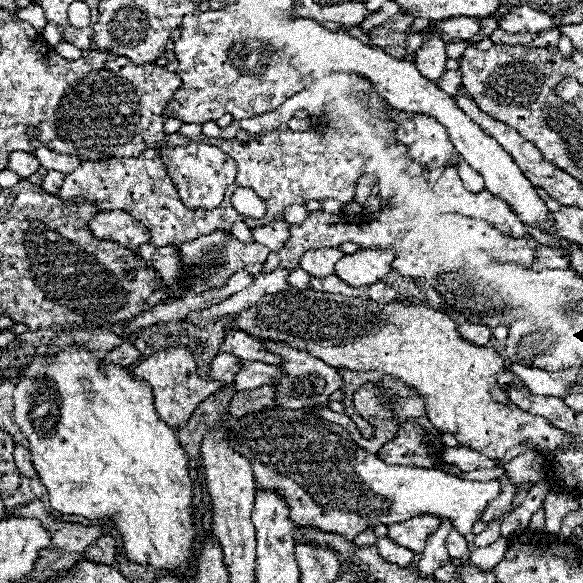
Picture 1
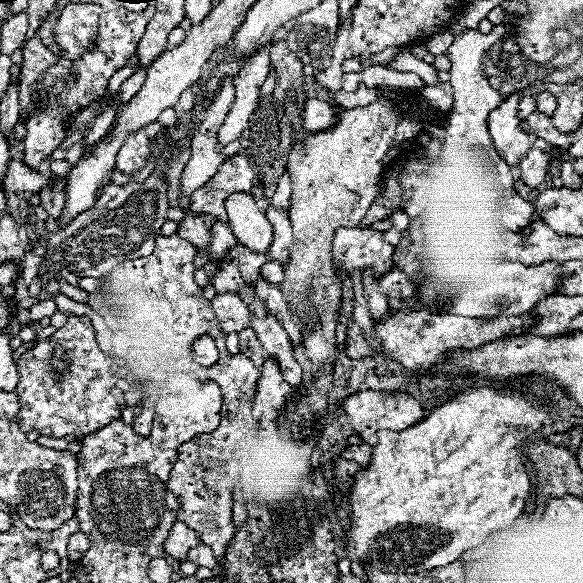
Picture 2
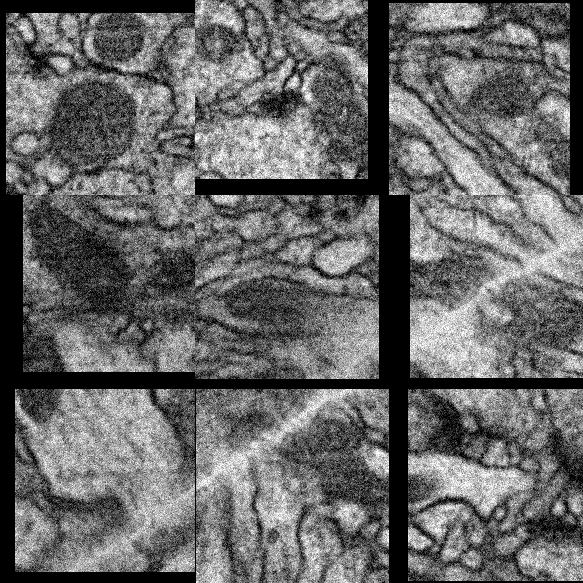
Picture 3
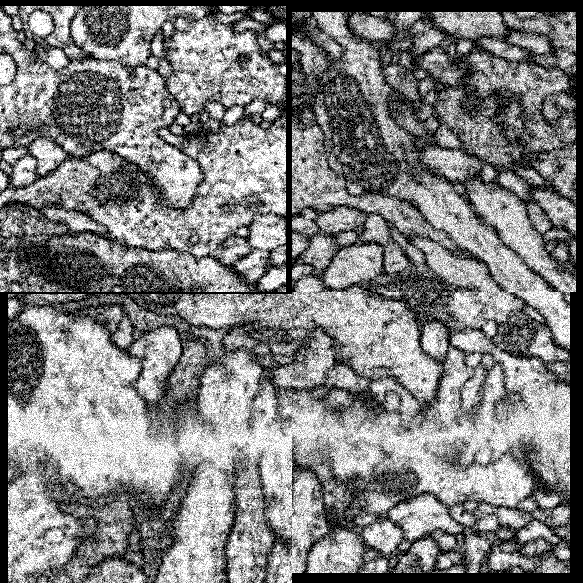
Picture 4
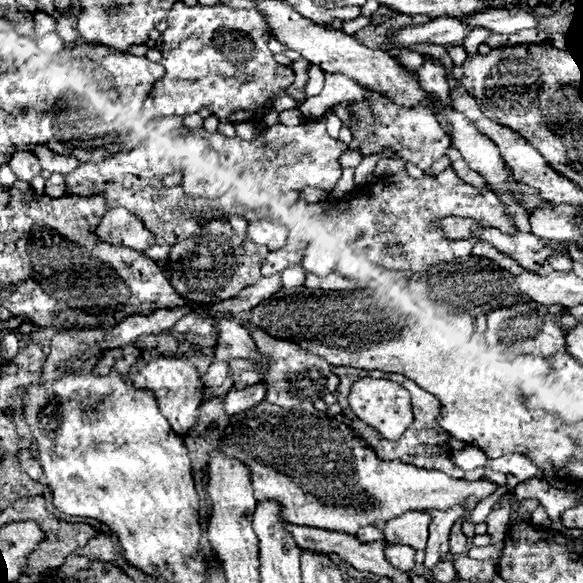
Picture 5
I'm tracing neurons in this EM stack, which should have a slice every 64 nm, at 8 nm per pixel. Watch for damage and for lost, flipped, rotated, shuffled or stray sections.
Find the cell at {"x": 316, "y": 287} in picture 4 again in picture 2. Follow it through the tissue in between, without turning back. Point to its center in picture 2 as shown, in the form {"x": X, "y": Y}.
{"x": 273, "y": 271}

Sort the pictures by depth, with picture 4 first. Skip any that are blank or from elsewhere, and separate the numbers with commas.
4, 2, 3, 1, 5

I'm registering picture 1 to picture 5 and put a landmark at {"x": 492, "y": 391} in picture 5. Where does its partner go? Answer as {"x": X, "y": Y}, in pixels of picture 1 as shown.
{"x": 489, "y": 394}

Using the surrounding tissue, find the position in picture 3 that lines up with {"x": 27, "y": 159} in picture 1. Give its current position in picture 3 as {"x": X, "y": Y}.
{"x": 17, "y": 171}

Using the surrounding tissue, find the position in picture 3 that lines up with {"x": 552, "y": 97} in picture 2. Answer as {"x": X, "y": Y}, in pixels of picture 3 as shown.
{"x": 480, "y": 566}

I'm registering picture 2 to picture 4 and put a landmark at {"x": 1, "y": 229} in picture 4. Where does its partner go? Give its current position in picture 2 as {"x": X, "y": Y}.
{"x": 258, "y": 573}

